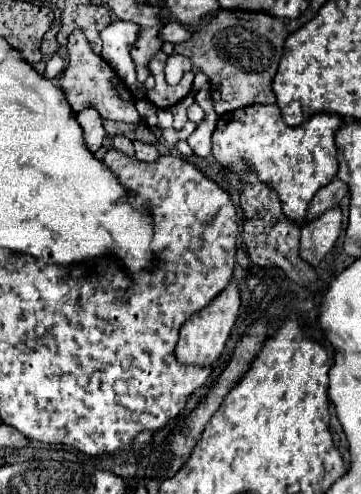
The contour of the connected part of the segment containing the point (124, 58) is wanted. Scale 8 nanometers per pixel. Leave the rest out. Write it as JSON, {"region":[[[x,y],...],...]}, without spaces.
{"region":[[[116,20],[101,32],[103,50],[101,56],[113,66],[117,76],[135,92],[135,64],[131,58],[131,48],[137,40],[139,26],[133,22]]]}

